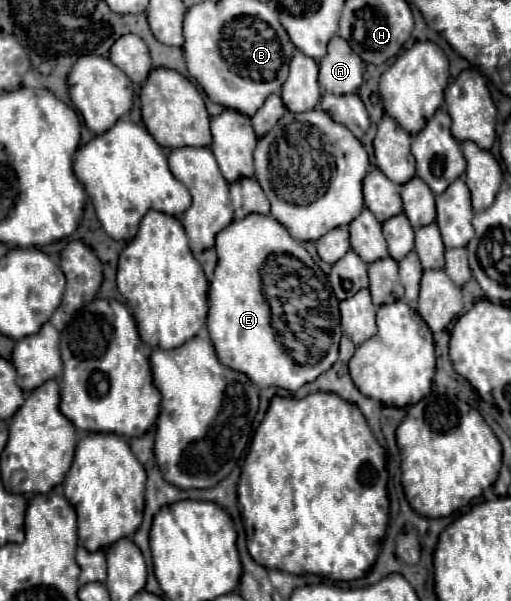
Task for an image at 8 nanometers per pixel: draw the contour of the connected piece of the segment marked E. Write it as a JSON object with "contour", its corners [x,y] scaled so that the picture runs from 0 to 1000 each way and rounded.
{"contour":[[[489,356],[474,366],[458,366],[423,393],[427,439],[419,446],[419,463],[407,479],[407,552],[415,572],[427,586],[434,606],[477,619],[501,642],[544,642],[579,652],[591,639],[618,632],[646,606],[661,597],[669,549],[658,542],[650,552],[646,582],[614,606],[579,606],[556,584],[552,569],[540,566],[536,546],[528,542],[528,509],[517,499],[509,476],[509,446],[528,419],[568,419],[587,429],[599,443],[614,443],[607,423],[591,413],[583,399],[568,399],[568,389],[544,366],[528,356]]]}

